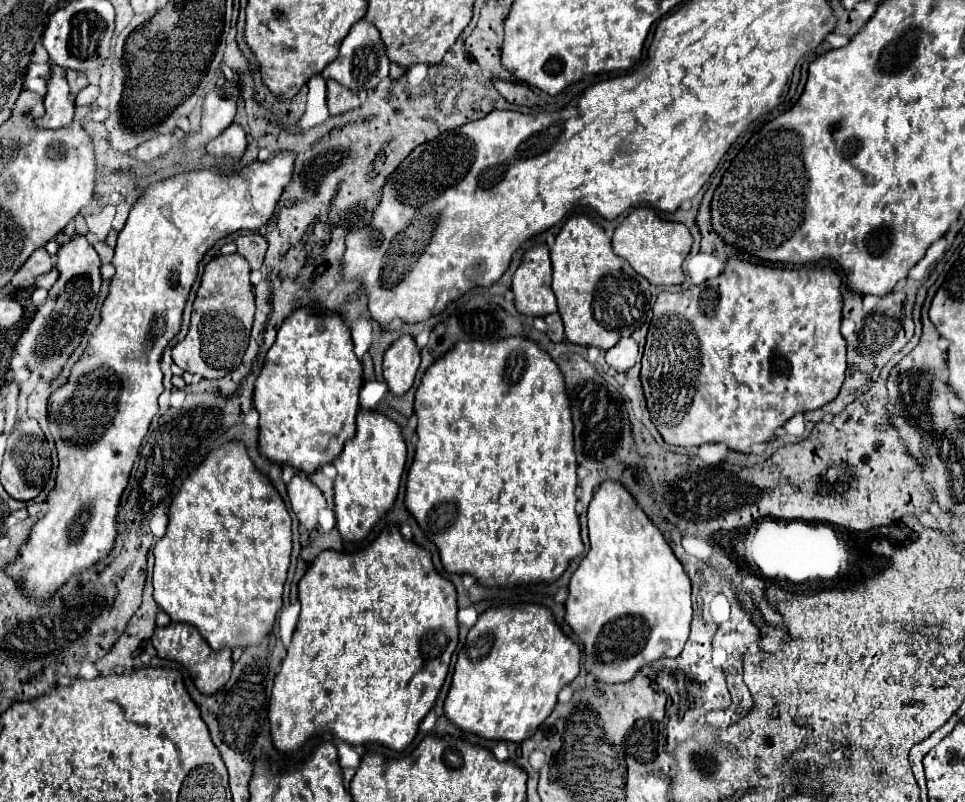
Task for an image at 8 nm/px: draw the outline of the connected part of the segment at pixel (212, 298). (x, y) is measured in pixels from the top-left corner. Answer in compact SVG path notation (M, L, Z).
M240 253L220 255L212 259L202 275L200 289L194 299L194 313L188 335L172 347L174 363L188 373L206 379L220 379L234 371L248 347L254 321L254 293L250 283L250 265Z

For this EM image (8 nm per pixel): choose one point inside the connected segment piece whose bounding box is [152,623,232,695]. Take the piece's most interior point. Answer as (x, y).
(209, 669)

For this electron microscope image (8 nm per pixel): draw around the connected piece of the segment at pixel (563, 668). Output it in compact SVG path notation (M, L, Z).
M514 605L514 607L492 607L488 611L484 611L480 617L478 617L478 623L470 629L468 637L466 637L466 643L464 647L460 649L458 653L458 661L456 661L456 667L454 667L454 675L452 675L452 685L450 685L450 691L448 691L448 697L444 701L444 713L448 717L450 723L454 723L458 729L462 729L464 733L474 733L482 739L496 739L496 741L512 741L512 743L522 743L524 739L530 739L536 729L546 721L546 717L552 713L554 705L556 705L556 697L558 697L558 691L568 685L580 671L580 647L570 641L562 629L556 625L552 613L548 609L542 609L542 607L536 607L536 605Z

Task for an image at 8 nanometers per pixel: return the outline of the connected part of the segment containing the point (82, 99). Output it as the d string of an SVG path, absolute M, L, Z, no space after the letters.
M86 85L78 95L76 95L76 105L92 105L98 97L98 87L96 85Z

